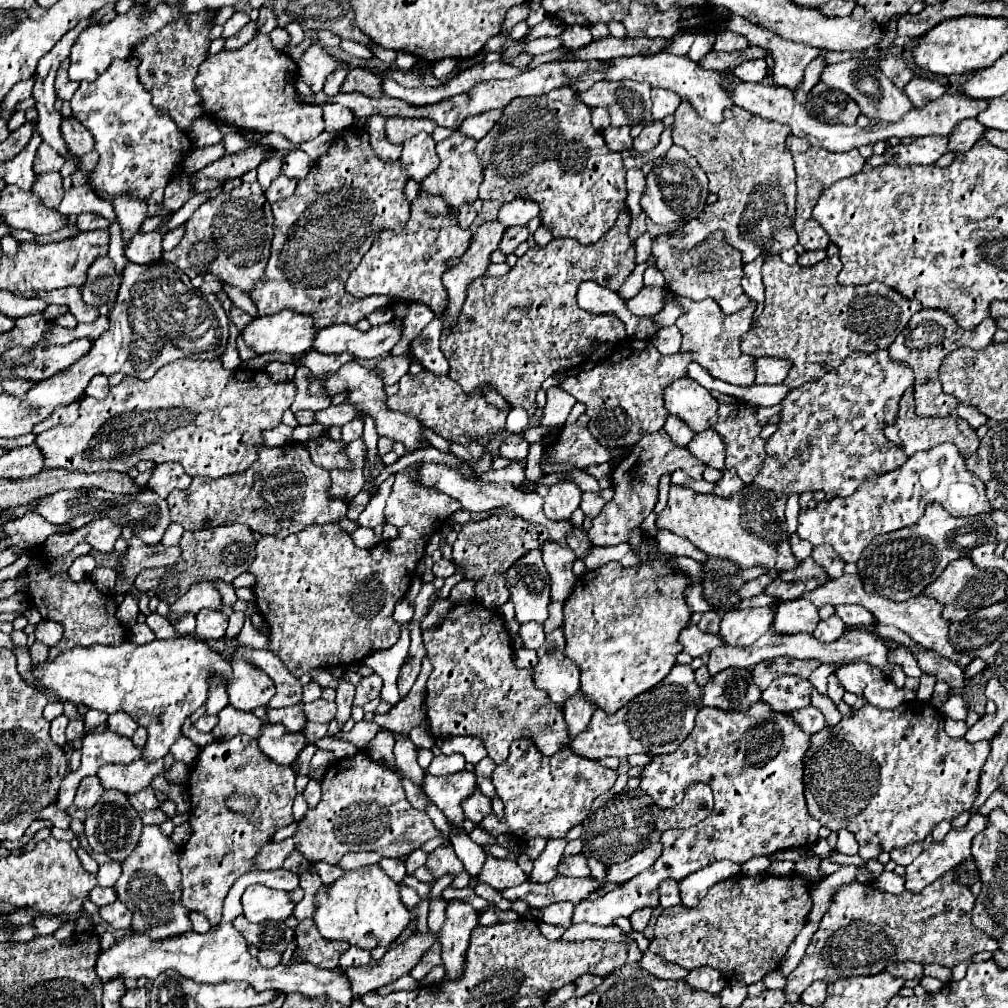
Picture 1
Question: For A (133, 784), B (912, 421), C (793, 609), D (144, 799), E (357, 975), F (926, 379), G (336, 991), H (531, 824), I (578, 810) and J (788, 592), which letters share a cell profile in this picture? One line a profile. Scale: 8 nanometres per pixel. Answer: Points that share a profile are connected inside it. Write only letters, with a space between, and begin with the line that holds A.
A
B
C
D
E
F
G
H I
J

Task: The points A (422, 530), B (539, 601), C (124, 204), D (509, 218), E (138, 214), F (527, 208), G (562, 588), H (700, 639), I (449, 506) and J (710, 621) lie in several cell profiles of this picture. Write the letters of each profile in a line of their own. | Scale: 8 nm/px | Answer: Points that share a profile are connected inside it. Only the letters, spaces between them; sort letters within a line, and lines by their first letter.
A I
B
C E
D F
G
H
J

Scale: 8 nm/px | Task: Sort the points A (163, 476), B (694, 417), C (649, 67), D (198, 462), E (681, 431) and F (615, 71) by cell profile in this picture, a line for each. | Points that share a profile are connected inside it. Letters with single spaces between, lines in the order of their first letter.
A
B
C F
D
E

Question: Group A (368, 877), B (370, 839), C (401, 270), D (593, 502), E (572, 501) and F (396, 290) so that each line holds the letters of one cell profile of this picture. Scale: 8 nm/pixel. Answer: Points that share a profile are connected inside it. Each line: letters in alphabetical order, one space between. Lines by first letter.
A
B
C F
D
E

